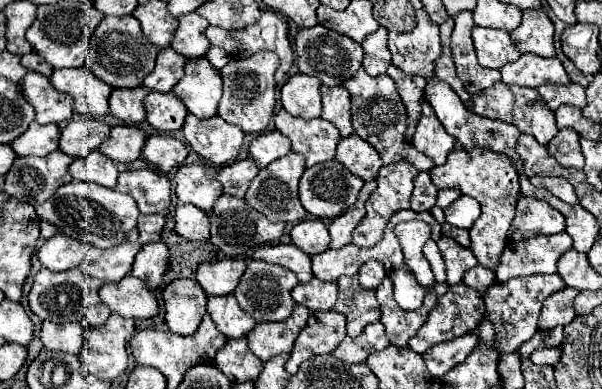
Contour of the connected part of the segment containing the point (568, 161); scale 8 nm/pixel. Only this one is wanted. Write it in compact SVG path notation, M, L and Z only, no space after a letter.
M560 129L558 135L548 143L548 151L562 167L582 169L584 157L580 153L580 135L574 129Z

